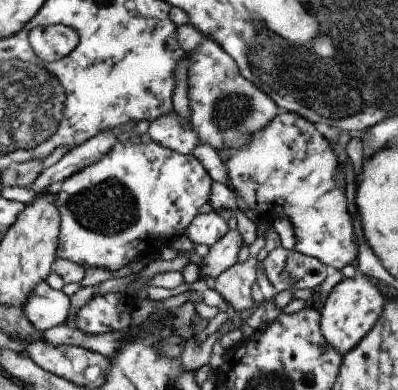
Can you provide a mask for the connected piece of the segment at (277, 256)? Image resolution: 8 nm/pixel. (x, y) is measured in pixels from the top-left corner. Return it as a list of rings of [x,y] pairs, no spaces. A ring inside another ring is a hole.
[[[284,247],[273,250],[261,264],[265,275],[278,292],[294,289],[317,290],[329,277],[328,267],[317,258]]]

